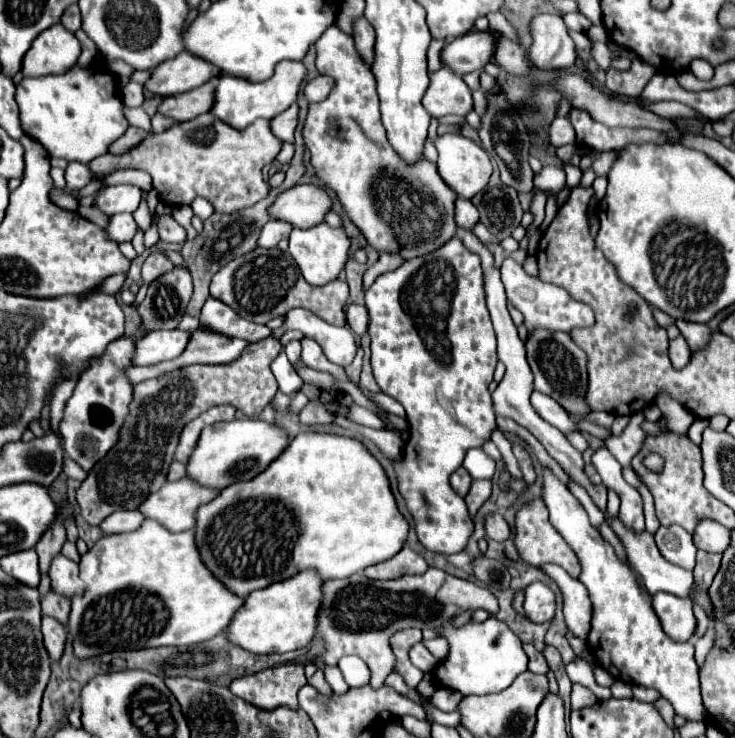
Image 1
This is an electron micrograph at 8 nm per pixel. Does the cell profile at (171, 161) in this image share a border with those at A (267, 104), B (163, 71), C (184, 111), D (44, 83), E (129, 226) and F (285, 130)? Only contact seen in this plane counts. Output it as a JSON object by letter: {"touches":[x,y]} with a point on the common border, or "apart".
{"A":{"touches":[232,126]},"B":"apart","C":{"touches":[192,118]},"D":{"touches":[97,156]},"E":"apart","F":{"touches":[272,132]}}

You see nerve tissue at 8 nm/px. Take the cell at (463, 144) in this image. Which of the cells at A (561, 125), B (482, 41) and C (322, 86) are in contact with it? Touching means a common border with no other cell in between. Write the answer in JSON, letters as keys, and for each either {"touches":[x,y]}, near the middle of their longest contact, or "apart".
{"A":"apart","B":"apart","C":"apart"}

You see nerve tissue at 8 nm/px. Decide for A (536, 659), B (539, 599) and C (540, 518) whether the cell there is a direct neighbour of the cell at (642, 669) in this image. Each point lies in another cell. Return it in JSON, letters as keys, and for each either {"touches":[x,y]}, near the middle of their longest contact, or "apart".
{"A":"apart","B":"apart","C":{"touches":[562,537]}}

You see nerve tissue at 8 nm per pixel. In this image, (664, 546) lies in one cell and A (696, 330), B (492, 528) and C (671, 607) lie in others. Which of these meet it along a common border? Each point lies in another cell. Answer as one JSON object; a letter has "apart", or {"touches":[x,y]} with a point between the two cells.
{"A":"apart","B":"apart","C":"apart"}

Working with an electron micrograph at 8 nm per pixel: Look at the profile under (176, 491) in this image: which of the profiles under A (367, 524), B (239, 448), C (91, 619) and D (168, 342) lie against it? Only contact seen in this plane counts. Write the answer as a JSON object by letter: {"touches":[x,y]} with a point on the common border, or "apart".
{"A":{"touches":[198,507]},"B":{"touches":[201,484]},"C":{"touches":[167,528]},"D":"apart"}

